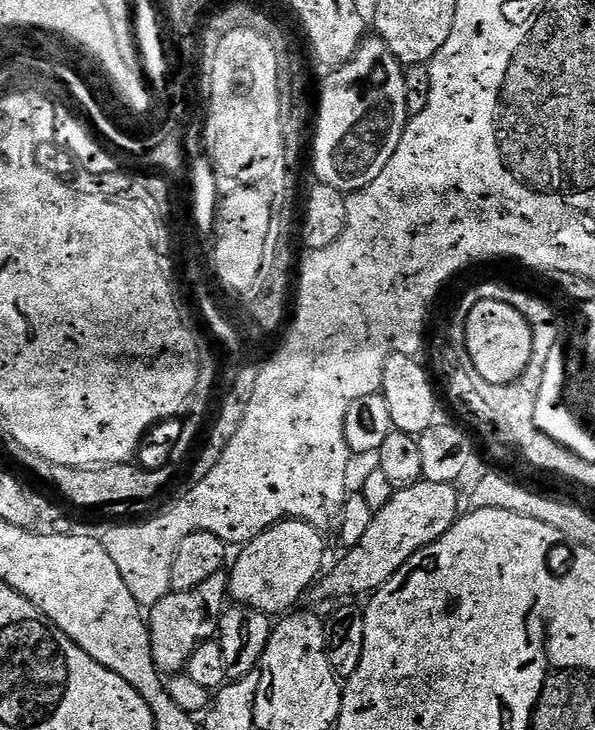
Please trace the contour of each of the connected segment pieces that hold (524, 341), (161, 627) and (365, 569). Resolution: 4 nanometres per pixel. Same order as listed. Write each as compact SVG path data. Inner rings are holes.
M475 301L468 308L465 346L478 374L486 378L486 382L494 384L512 384L518 380L530 364L534 343L532 329L533 324L506 301Z
M227 571L215 572L210 574L210 578L206 582L202 582L194 590L186 590L185 592L171 591L168 595L163 596L159 602L147 609L146 619L148 622L148 633L152 639L152 657L159 672L162 674L183 673L187 669L194 650L198 650L200 644L213 639L219 633L220 618L226 611L224 600L227 601L229 599L228 578L229 573Z
M424 480L393 491L390 502L374 513L370 530L358 546L347 549L344 557L332 568L332 573L321 575L311 589L316 600L332 600L335 596L371 594L396 573L420 548L430 546L446 534L461 515L458 494L451 484Z

